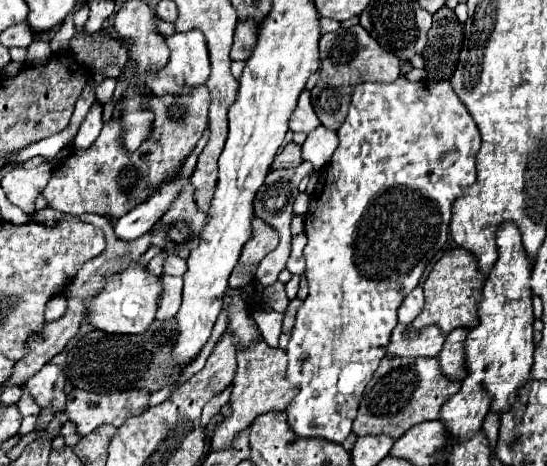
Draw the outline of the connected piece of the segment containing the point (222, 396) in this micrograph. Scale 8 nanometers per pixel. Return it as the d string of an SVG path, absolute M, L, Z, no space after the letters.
M227 387L223 393L219 393L219 395L215 395L205 407L203 407L203 415L201 415L201 427L205 427L209 421L211 421L211 417L215 415L215 413L219 413L219 409L225 405L225 403L229 403L229 395L231 395L231 387Z

